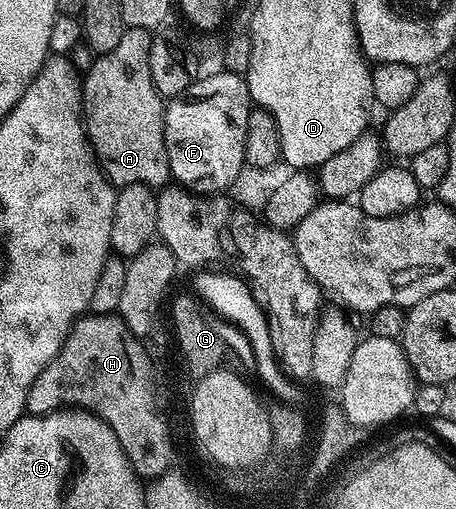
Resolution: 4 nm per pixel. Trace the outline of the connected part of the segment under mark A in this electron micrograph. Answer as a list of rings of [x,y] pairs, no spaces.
[[[126,28],[123,39],[113,50],[94,56],[93,66],[83,77],[81,104],[83,124],[89,137],[89,146],[101,164],[101,170],[115,187],[123,185],[148,185],[161,187],[170,180],[167,143],[165,142],[165,110],[163,98],[151,79],[151,43],[148,29]]]

